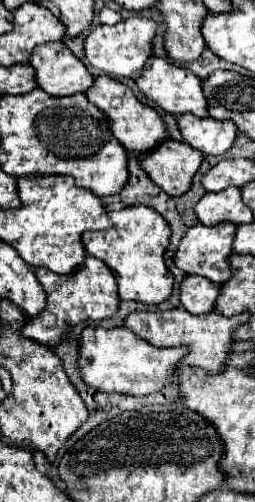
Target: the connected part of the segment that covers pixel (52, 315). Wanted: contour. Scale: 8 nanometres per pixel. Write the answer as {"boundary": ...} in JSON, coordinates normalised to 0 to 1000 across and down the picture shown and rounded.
{"boundary":[[[353,508],[337,512],[337,524],[275,548],[227,548],[165,532],[165,536],[141,536],[141,552],[180,576],[188,608],[149,631],[110,631],[86,655],[86,667],[180,691],[220,691],[243,679],[243,671],[298,647],[337,643],[337,639],[400,639],[400,635],[447,631],[463,620],[471,596],[463,596],[463,572],[455,572],[447,548],[431,544],[408,520],[384,520]]]}

